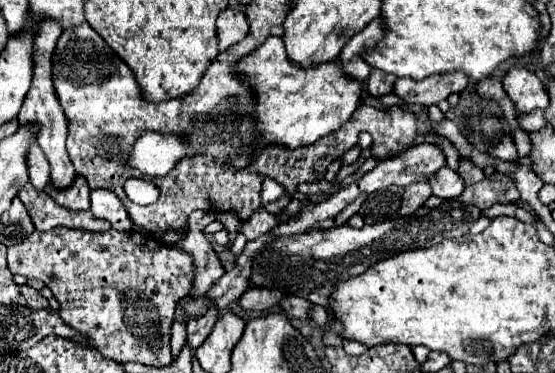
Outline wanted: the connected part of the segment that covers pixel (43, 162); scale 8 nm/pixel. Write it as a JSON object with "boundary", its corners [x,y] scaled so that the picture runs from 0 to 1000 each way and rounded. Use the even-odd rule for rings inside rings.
{"boundary":[[[59,386],[49,413],[49,450],[52,450],[52,488],[59,493],[59,504],[81,515],[81,504],[92,488],[92,466],[88,466],[88,434],[74,413],[67,386]]]}

